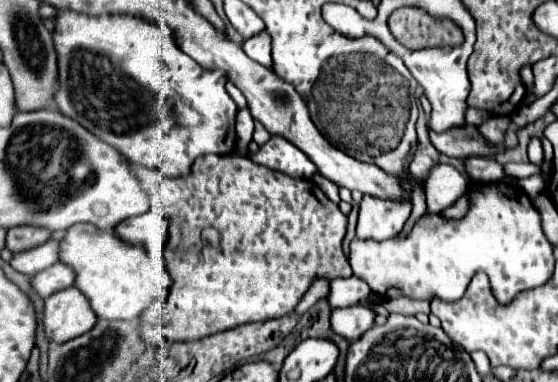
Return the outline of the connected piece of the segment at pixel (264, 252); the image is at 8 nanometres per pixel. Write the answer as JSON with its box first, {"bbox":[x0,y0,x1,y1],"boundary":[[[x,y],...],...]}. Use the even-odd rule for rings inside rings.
{"bbox":[131,155,353,349],"boundary":[[[203,155],[203,157],[197,157],[193,165],[191,165],[191,171],[189,171],[187,175],[183,175],[183,177],[167,177],[167,175],[163,175],[163,173],[157,171],[157,169],[141,167],[141,165],[131,165],[131,171],[133,171],[133,175],[139,179],[139,183],[141,183],[143,191],[147,193],[147,197],[157,197],[157,199],[159,199],[159,203],[163,205],[163,209],[165,209],[165,213],[167,213],[167,223],[169,223],[169,237],[167,237],[167,247],[165,247],[165,261],[169,263],[169,265],[167,265],[167,271],[169,271],[171,281],[173,281],[173,283],[171,283],[171,289],[169,289],[169,297],[167,297],[163,303],[161,303],[161,301],[153,301],[153,303],[141,313],[141,317],[139,317],[139,329],[137,329],[139,337],[141,337],[147,345],[151,345],[151,347],[155,347],[155,349],[161,347],[159,335],[161,335],[167,343],[175,343],[175,341],[197,341],[197,339],[201,339],[201,337],[207,337],[207,335],[213,335],[213,333],[221,333],[221,331],[239,327],[239,325],[243,325],[243,323],[257,323],[257,321],[279,319],[279,317],[289,315],[289,313],[295,311],[295,307],[299,305],[299,301],[303,299],[303,295],[307,293],[307,289],[311,287],[311,283],[313,283],[315,279],[321,279],[321,277],[323,277],[323,279],[331,279],[331,277],[351,277],[351,275],[353,275],[353,273],[351,273],[351,267],[349,267],[349,261],[347,261],[347,257],[345,257],[345,253],[343,253],[343,249],[341,249],[341,241],[343,241],[343,237],[345,237],[345,227],[347,227],[347,217],[339,211],[339,207],[337,207],[333,201],[327,201],[327,197],[323,195],[323,191],[321,191],[313,181],[293,179],[293,177],[283,175],[283,173],[279,173],[279,171],[271,171],[271,169],[267,169],[267,167],[261,167],[261,165],[253,163],[249,157],[235,157],[235,155]],[[207,229],[215,229],[215,231],[217,231],[217,237],[215,237],[213,241],[207,241],[207,237],[205,237],[205,231],[207,231]]]}

